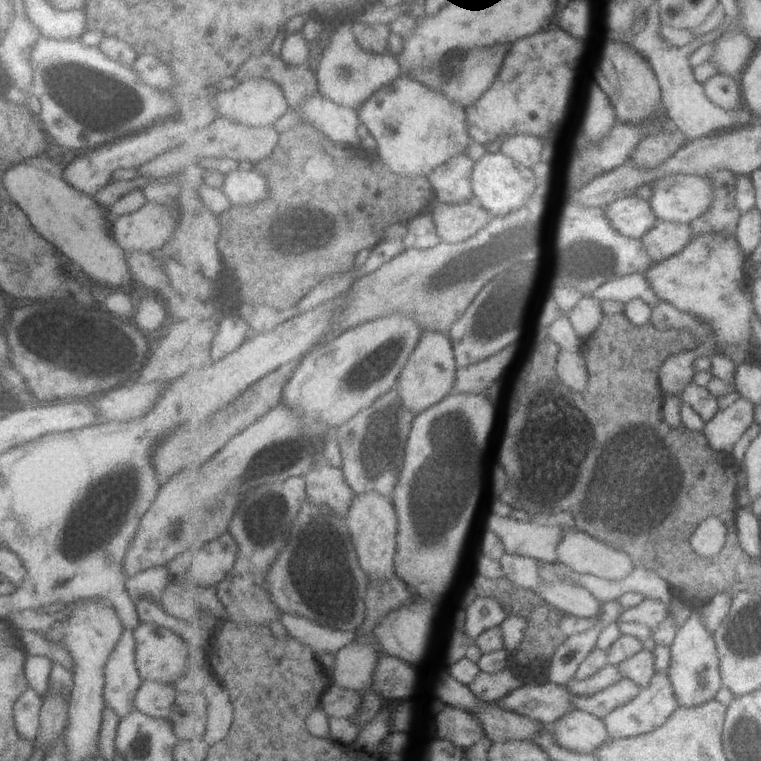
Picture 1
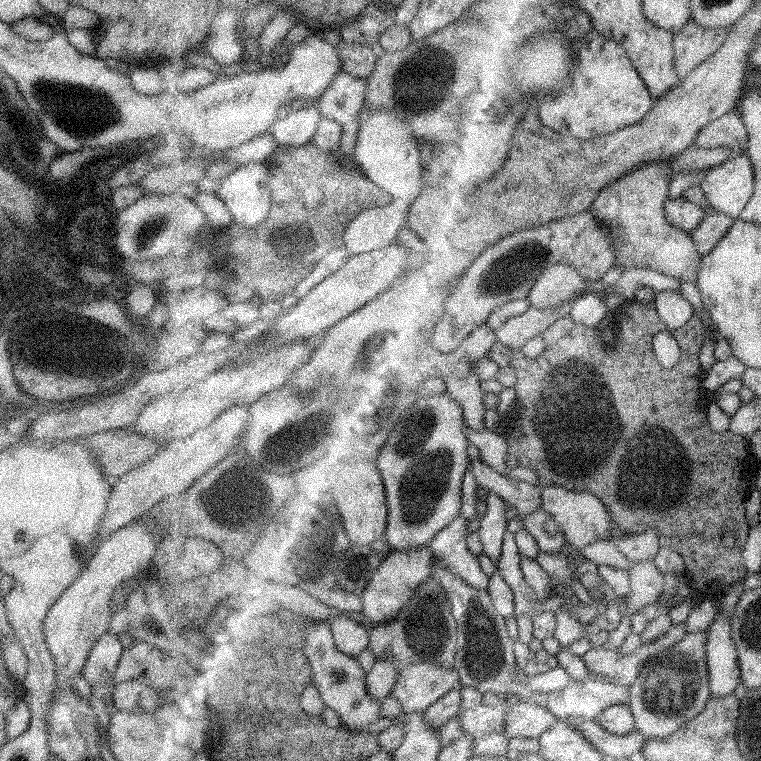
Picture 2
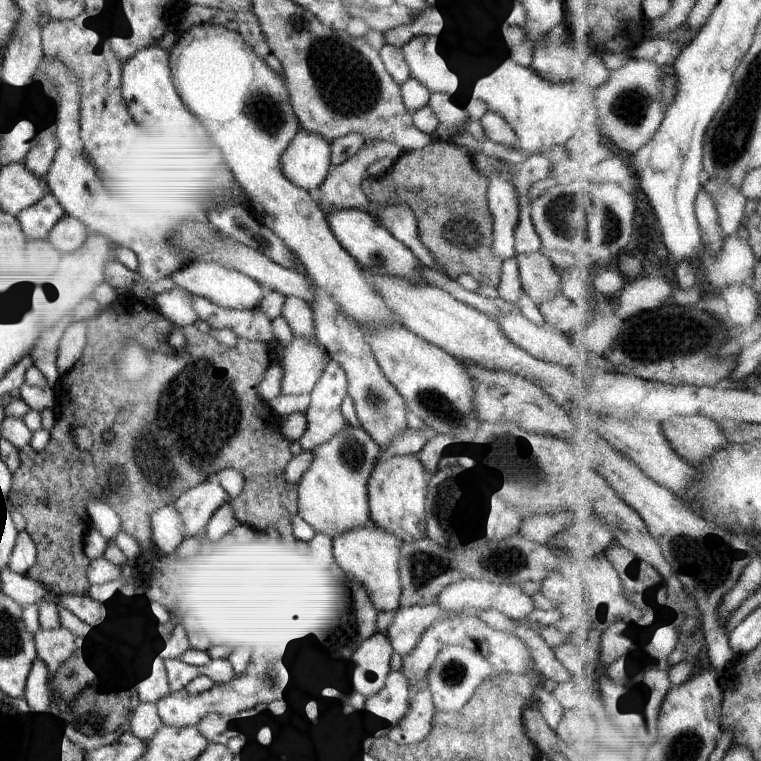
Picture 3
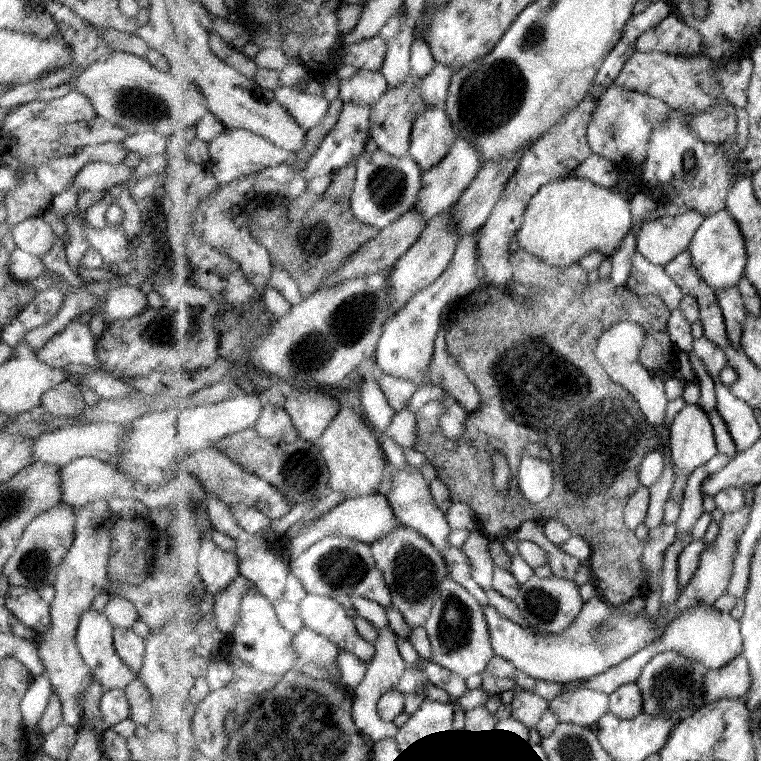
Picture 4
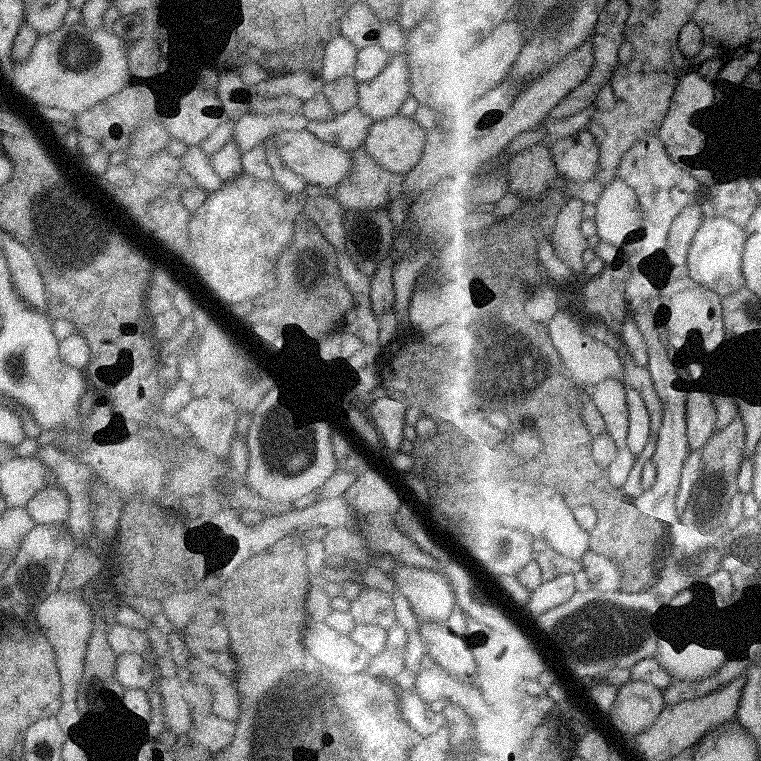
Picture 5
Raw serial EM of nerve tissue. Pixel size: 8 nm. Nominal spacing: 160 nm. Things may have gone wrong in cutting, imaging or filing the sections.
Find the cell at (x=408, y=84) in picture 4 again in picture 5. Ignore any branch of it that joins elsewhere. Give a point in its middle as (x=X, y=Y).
(x=369, y=187)

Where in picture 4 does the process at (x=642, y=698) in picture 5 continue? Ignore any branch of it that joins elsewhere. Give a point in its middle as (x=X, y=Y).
(x=627, y=702)

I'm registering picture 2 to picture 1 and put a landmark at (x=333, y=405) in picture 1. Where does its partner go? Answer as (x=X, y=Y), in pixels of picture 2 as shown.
(x=314, y=412)

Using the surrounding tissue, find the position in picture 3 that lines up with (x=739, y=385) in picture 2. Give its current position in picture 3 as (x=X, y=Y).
(x=26, y=396)

